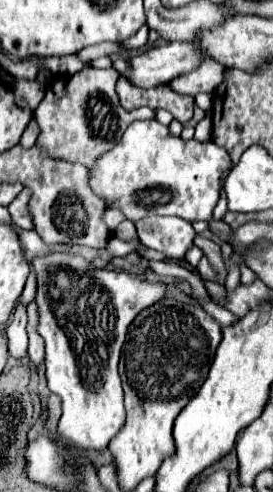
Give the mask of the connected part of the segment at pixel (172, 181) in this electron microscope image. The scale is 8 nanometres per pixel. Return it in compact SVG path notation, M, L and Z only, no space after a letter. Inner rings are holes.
M157 119L151 121L135 121L133 125L129 125L129 129L123 133L121 141L105 153L105 157L99 157L95 167L89 171L91 173L91 189L103 197L107 201L107 207L117 207L123 211L123 215L129 221L137 221L149 213L157 213L157 215L173 215L173 217L181 217L189 223L193 221L207 221L212 230L217 231L224 237L234 233L234 230L222 220L213 219L213 207L219 199L219 191L221 191L221 173L227 171L231 167L231 159L229 153L221 147L217 147L213 141L205 141L199 143L195 139L191 141L183 141L181 137L171 137L169 135L169 127L161 125ZM141 191L163 191L169 193L171 199L165 205L151 205L151 207L141 207L139 205L139 193Z

